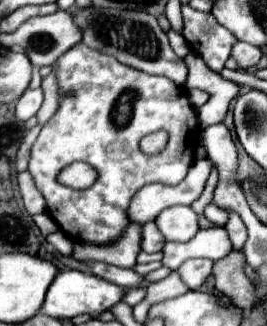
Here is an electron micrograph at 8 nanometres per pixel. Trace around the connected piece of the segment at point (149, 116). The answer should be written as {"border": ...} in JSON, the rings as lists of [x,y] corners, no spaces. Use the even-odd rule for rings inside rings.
{"border":[[[83,43],[69,49],[65,55],[57,61],[57,81],[59,89],[63,93],[59,111],[43,125],[29,159],[29,171],[35,179],[37,189],[43,193],[47,201],[47,213],[51,219],[57,221],[63,233],[81,239],[81,243],[93,243],[93,245],[107,245],[121,237],[121,233],[129,225],[127,207],[131,197],[147,183],[179,183],[185,175],[191,163],[195,161],[195,149],[199,145],[199,121],[197,111],[189,103],[185,87],[179,87],[171,83],[167,77],[159,75],[147,75],[143,71],[135,71],[123,63],[119,63],[111,55],[103,55]],[[155,131],[167,131],[169,143],[159,155],[145,155],[139,149],[141,137]],[[73,161],[85,161],[93,169],[97,169],[99,177],[93,187],[85,191],[69,189],[61,183],[57,183],[57,175],[63,167],[67,167]]]}

